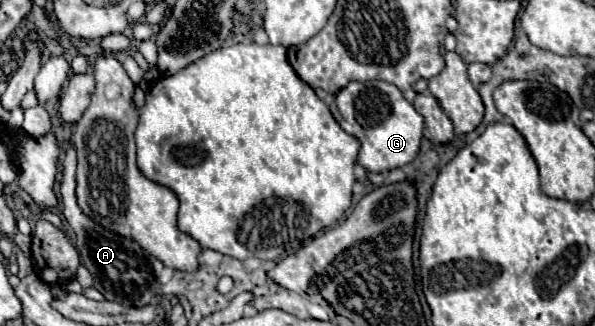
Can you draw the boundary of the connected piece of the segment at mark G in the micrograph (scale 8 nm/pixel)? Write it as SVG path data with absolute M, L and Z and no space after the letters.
M351 81L347 87L335 93L331 113L341 129L359 139L361 149L357 163L367 171L381 173L403 167L411 163L419 151L425 121L401 95L401 91L387 81Z

